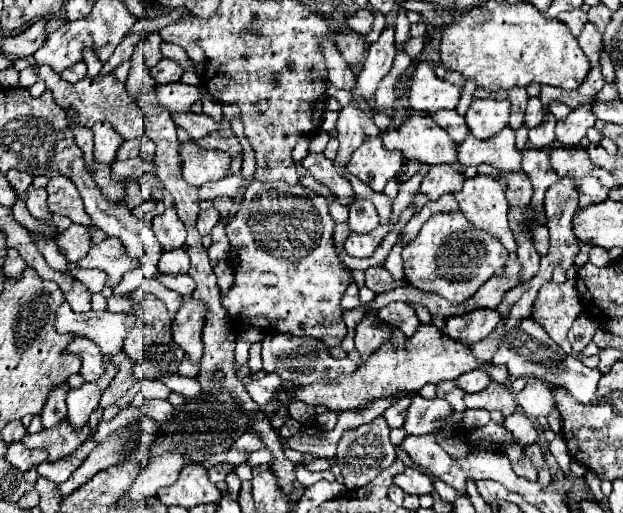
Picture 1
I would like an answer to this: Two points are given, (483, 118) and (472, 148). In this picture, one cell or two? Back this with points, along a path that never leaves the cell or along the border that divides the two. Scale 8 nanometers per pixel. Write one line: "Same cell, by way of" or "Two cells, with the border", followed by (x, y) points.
Two cells, with the border (470, 134), (473, 134), (477, 139), (482, 139), (483, 141), (486, 141), (487, 139), (495, 138), (495, 135), (498, 135), (505, 127), (508, 126)

